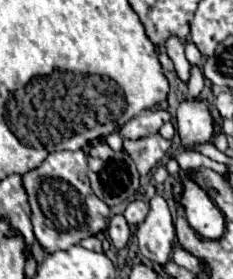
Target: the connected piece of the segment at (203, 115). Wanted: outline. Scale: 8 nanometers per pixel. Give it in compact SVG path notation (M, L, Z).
M188 97L186 101L182 101L176 109L176 121L180 143L186 149L190 149L192 145L210 143L214 137L214 119L210 115L206 99Z

